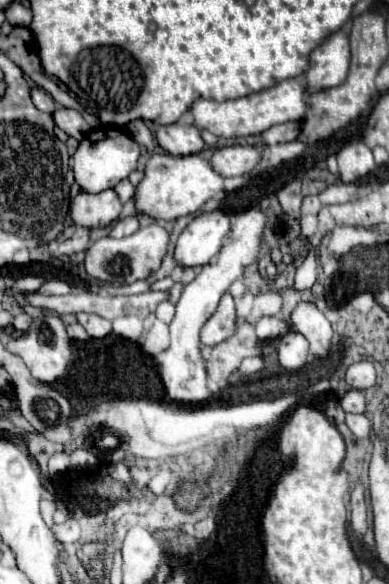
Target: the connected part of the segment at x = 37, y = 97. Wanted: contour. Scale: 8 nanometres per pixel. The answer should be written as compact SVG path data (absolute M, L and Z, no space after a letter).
M31 86L31 98L33 98L33 104L35 104L35 108L37 110L41 110L41 112L47 112L47 114L53 114L55 112L55 100L53 100L53 96L51 94L47 94L43 88L39 88L39 86Z

